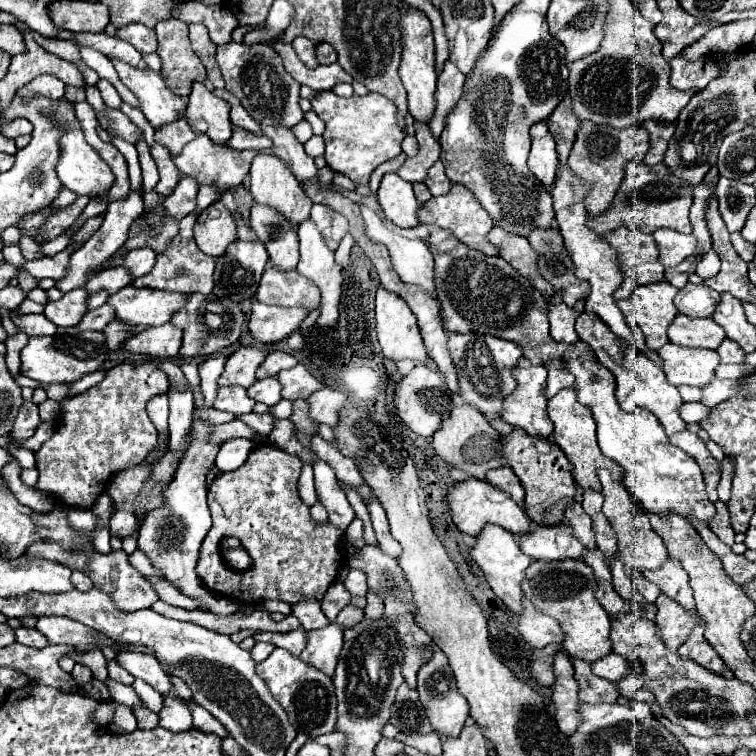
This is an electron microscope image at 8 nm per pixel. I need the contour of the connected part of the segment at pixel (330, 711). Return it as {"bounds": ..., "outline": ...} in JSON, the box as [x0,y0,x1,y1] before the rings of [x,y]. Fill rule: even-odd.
{"bounds":[258,649,336,739],"outline":[[[274,649],[272,655],[258,663],[258,673],[266,681],[274,699],[284,707],[290,717],[290,723],[308,739],[336,731],[336,693],[332,679],[320,669],[304,663],[298,655],[292,655],[286,649]]]}

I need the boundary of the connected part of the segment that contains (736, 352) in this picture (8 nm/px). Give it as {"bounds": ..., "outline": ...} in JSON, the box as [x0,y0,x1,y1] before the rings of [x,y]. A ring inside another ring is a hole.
{"bounds":[718,339,746,363],"outline":[[[732,339],[722,341],[722,345],[718,347],[718,355],[720,355],[720,363],[744,363],[746,359],[746,353]]]}

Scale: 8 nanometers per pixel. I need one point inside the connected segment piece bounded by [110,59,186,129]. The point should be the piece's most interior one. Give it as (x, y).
(159, 105)

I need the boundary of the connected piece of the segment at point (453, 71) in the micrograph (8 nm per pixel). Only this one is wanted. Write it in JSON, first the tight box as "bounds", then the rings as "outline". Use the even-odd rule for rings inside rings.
{"bounds":[428,61,464,139],"outline":[[[446,61],[444,71],[438,75],[438,91],[436,91],[436,111],[434,111],[434,119],[428,125],[432,135],[438,139],[442,129],[444,129],[444,119],[448,115],[448,111],[452,111],[452,107],[456,105],[456,101],[462,95],[462,87],[464,87],[464,75],[458,71],[458,67],[450,61]]]}

